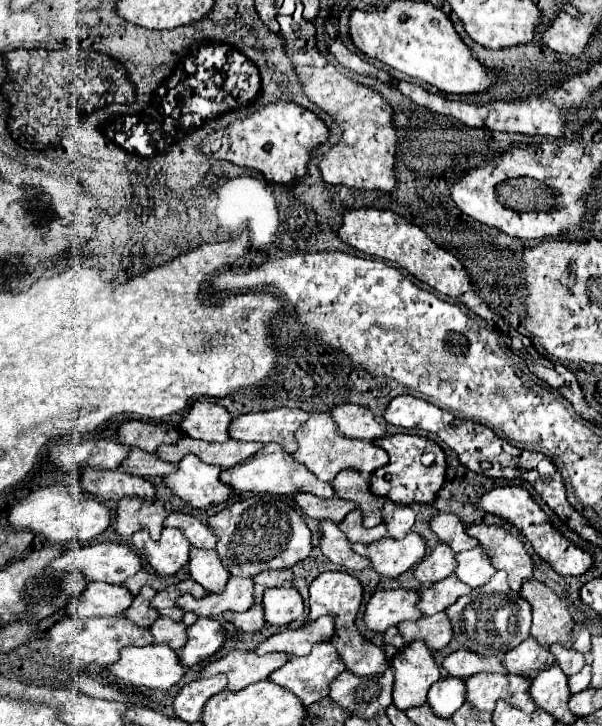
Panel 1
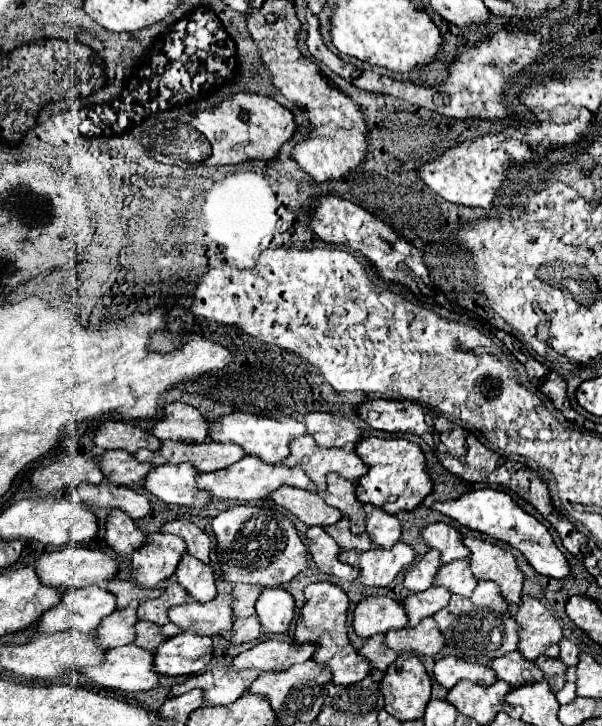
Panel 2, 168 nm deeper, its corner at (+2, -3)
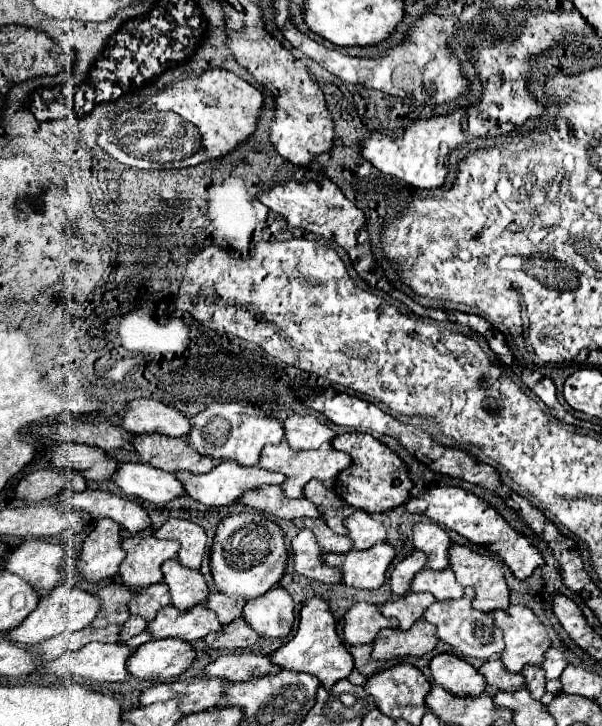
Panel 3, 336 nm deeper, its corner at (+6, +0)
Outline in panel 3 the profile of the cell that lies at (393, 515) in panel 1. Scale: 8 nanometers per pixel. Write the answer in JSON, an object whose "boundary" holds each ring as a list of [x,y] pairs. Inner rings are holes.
{"boundary":[[[354,511],[350,517],[344,519],[344,527],[348,529],[348,537],[356,551],[370,549],[378,541],[386,539],[386,529],[380,521],[372,519],[364,511]]]}

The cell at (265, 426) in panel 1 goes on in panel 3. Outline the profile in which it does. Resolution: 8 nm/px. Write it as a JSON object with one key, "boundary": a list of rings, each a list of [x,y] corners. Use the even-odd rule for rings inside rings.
{"boundary":[[[212,403],[190,419],[192,429],[186,437],[186,443],[200,455],[212,459],[230,459],[238,461],[240,465],[258,465],[262,447],[268,443],[280,443],[284,439],[282,425],[259,412],[257,407],[246,403]]]}

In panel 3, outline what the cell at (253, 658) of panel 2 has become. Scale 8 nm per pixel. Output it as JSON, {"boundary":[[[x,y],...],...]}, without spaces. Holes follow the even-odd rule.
{"boundary":[[[240,653],[240,655],[220,655],[214,663],[206,665],[204,673],[208,677],[218,677],[230,683],[246,683],[252,677],[266,677],[270,673],[278,673],[280,669],[264,655]]]}

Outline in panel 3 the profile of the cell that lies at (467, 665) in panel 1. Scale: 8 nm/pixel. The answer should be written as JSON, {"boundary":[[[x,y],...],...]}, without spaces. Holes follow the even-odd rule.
{"boundary":[[[440,653],[430,661],[432,679],[436,685],[458,697],[476,697],[486,689],[484,677],[464,659],[452,653]]]}

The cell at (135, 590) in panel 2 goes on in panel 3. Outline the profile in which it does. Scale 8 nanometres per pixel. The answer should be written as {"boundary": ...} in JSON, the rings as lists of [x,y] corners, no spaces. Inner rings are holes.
{"boundary":[[[106,585],[104,589],[100,589],[98,593],[100,599],[100,611],[96,615],[96,621],[92,623],[92,627],[106,627],[106,625],[122,625],[130,613],[128,613],[128,601],[134,595],[134,591],[130,591],[124,585]]]}

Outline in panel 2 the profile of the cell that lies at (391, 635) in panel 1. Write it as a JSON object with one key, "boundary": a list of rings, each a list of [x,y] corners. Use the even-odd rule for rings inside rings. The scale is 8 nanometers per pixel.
{"boundary":[[[376,634],[376,636],[368,638],[366,644],[360,648],[360,654],[366,656],[366,658],[370,660],[370,664],[372,664],[374,668],[382,670],[382,672],[384,672],[384,670],[394,662],[394,658],[398,656],[394,650],[390,650],[390,648],[386,646],[384,634]]]}

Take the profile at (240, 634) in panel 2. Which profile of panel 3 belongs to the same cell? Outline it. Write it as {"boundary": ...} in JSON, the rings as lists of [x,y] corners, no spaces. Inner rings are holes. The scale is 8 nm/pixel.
{"boundary":[[[234,619],[230,625],[222,627],[220,633],[210,633],[206,639],[206,645],[212,649],[248,649],[258,641],[258,635],[254,633],[254,629],[250,629],[250,625],[246,625],[246,621]]]}

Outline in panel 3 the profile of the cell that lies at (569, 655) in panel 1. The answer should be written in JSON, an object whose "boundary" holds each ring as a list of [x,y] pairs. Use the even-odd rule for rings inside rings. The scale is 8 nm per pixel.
{"boundary":[[[526,667],[522,669],[522,675],[526,679],[526,689],[530,691],[530,695],[540,701],[540,697],[546,693],[544,685],[546,685],[546,679],[544,679],[544,669],[542,667]]]}

